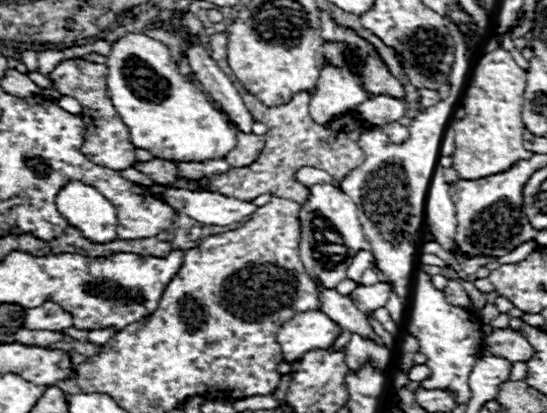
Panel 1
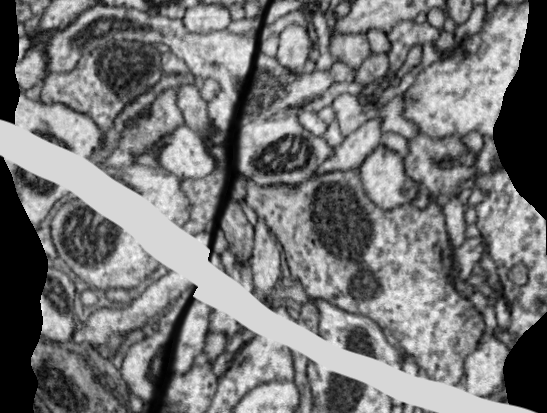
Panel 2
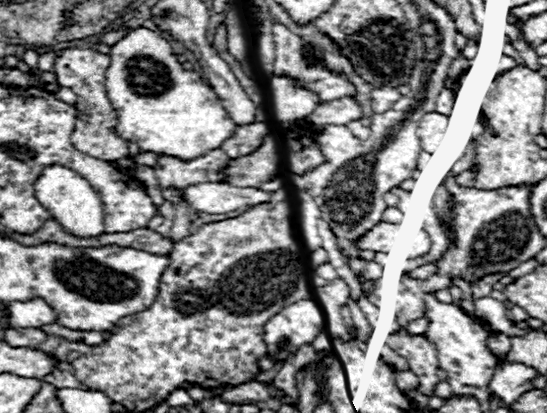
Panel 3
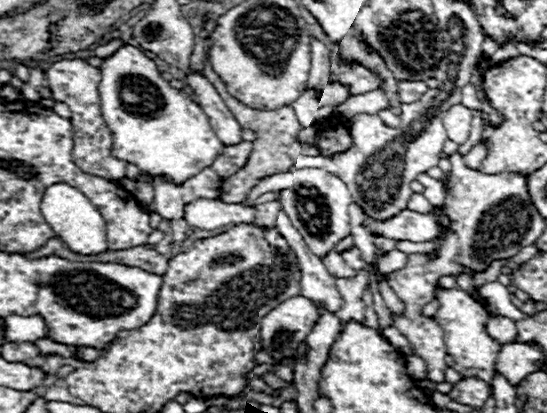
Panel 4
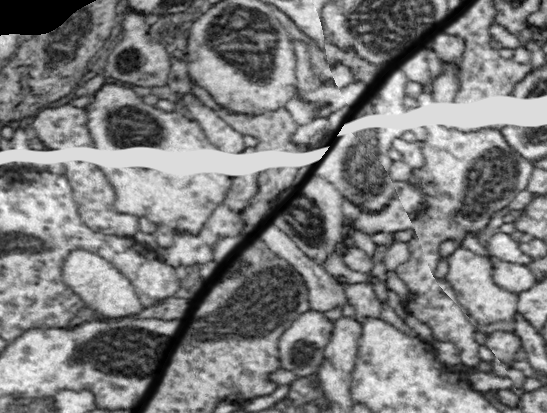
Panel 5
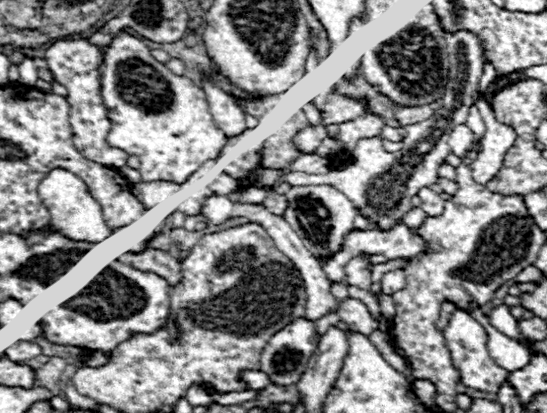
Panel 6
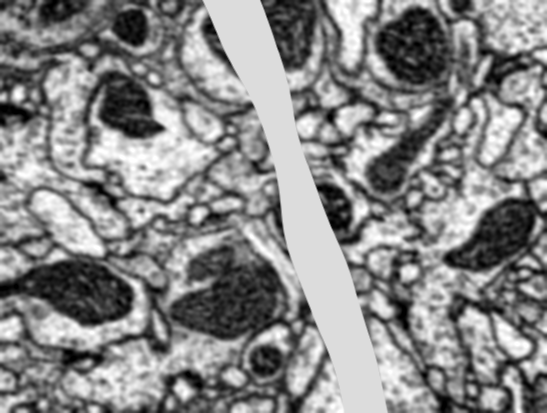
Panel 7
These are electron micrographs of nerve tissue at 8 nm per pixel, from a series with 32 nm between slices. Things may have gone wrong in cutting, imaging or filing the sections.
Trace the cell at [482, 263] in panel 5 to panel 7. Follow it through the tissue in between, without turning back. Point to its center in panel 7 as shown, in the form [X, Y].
[476, 328]

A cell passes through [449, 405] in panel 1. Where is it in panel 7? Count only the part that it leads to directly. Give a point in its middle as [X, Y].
[491, 399]

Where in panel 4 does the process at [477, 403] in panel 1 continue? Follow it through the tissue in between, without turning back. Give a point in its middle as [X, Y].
[515, 361]

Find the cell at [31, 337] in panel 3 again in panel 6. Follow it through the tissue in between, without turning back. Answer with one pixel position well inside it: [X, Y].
[18, 351]

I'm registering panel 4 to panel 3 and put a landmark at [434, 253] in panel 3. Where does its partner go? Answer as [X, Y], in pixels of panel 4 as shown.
[442, 236]

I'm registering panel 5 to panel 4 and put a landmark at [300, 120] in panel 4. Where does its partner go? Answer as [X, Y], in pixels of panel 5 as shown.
[296, 118]

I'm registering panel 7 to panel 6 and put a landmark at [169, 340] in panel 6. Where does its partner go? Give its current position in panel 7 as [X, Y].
[154, 339]

